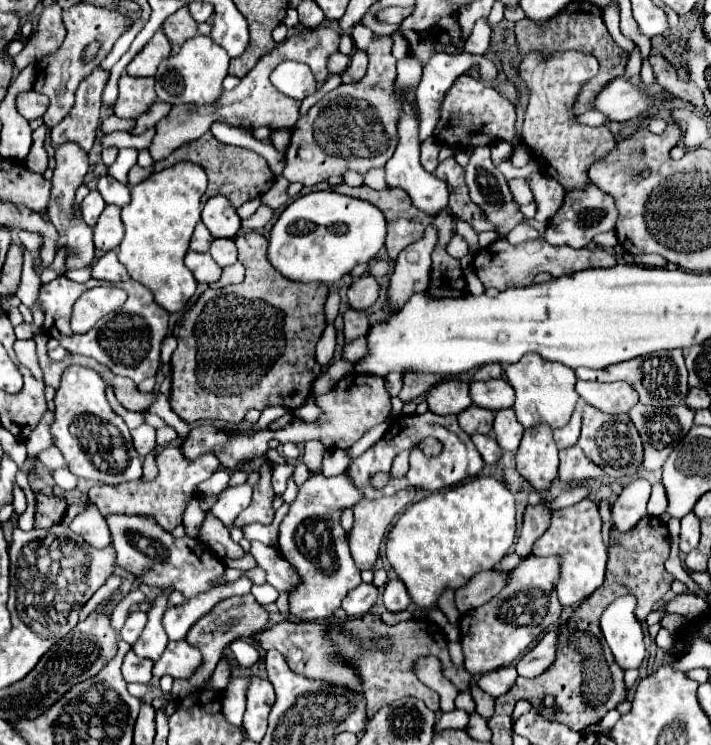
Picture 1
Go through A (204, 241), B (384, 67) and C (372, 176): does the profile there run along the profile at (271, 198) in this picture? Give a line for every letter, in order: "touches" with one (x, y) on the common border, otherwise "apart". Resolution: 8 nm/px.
A: apart
B: touches (285, 178)
C: apart

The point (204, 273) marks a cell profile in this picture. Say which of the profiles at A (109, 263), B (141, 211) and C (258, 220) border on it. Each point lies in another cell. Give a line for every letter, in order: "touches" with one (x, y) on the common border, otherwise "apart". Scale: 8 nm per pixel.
A: apart
B: touches (190, 269)
C: apart

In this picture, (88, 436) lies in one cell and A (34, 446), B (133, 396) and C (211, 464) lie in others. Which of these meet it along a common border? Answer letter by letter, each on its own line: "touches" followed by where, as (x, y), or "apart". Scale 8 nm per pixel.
A: touches (50, 430)
B: touches (102, 378)
C: touches (117, 483)

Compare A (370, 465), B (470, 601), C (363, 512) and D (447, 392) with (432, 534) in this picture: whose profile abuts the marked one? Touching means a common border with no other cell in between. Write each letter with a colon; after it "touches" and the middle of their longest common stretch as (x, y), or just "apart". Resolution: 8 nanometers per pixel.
A: touches (457, 484)
B: touches (472, 576)
C: touches (402, 512)
D: apart

